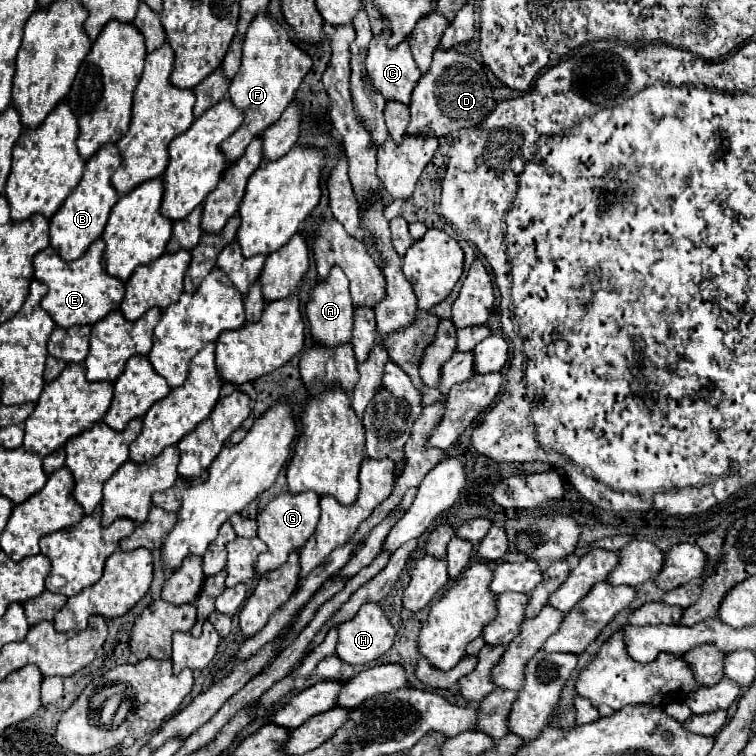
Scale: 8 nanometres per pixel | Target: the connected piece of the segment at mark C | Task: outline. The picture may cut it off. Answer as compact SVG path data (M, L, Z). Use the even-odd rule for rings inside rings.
M383 31L383 33L379 33L375 37L375 41L369 43L369 51L367 51L367 57L365 57L365 75L367 75L369 83L371 83L371 87L377 93L381 93L385 97L385 101L409 103L411 93L413 93L421 73L419 73L419 69L415 69L411 49L409 49L407 41L403 41L395 49L389 49L387 39L389 39L389 31Z

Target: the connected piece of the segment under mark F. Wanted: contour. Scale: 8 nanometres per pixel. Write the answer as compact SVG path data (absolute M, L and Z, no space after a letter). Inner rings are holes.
M267 13L257 15L255 21L249 25L243 41L239 73L233 77L229 87L231 103L243 113L241 127L219 145L221 153L229 163L237 161L245 153L245 147L281 117L285 107L295 99L295 91L301 79L309 73L309 69L311 59L287 37L285 29L279 27L279 23Z

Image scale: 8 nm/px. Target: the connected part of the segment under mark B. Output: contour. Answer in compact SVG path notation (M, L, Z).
M103 145L103 149L99 149L99 153L95 153L95 157L87 159L85 163L85 173L83 179L79 181L79 185L71 191L71 195L65 199L65 203L59 207L59 211L51 217L49 221L49 245L57 251L57 255L63 261L75 261L79 259L87 247L101 237L109 213L113 209L113 205L119 201L117 191L111 185L111 175L115 173L115 169L121 165L121 157L117 147L111 145Z

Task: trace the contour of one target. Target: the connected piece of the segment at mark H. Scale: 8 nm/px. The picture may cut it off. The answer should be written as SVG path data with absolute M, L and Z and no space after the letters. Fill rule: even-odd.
M377 603L361 605L357 615L339 625L337 657L349 665L365 665L387 653L395 629Z

